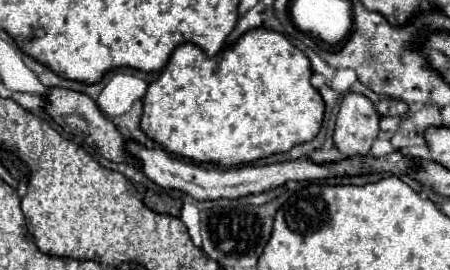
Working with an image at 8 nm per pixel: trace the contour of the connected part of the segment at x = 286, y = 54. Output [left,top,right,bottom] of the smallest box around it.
[141,30,325,168]

